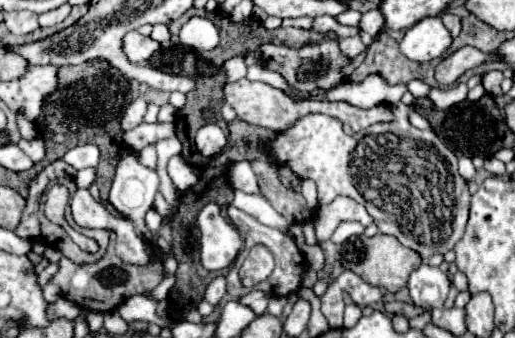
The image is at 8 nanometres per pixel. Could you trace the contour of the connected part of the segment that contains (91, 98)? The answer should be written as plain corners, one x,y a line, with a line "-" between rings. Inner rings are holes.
82,63
74,67
60,67
58,69
58,89
56,93
48,95
42,113
38,117
38,127
42,127
46,133
40,131
44,143
46,143
46,157
34,165
34,173
42,171
44,165
64,157
64,153
76,145
84,143
94,143
100,147
100,169
98,169
98,187
100,187
100,197
108,211
116,213
114,207
108,203
108,191
110,183
114,179
114,167
118,165
120,155
128,153
124,141
122,141
122,129
120,129
120,117
124,109
130,105
130,89
128,81
122,79
120,71
114,71
114,67
106,67
106,63
-
70,113
70,115
66,115
-
74,117
76,121
84,119
84,125
78,131
70,131
68,119

